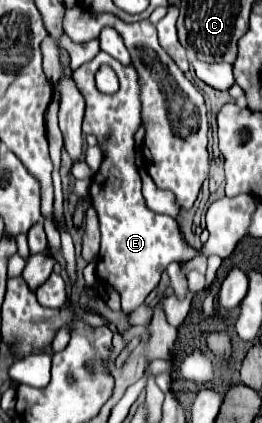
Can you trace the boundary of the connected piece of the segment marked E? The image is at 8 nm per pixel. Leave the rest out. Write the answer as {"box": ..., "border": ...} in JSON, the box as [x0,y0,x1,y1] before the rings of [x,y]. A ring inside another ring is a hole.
{"box":[73,51,197,313],"border":[[[101,51],[95,59],[73,71],[73,81],[85,97],[83,133],[93,133],[99,139],[99,147],[105,155],[99,171],[91,183],[91,201],[97,209],[101,223],[101,251],[97,261],[97,275],[101,281],[117,287],[121,295],[123,313],[133,313],[147,295],[157,287],[161,273],[171,261],[193,259],[197,251],[187,247],[177,221],[169,215],[159,215],[145,205],[141,195],[141,179],[135,167],[135,141],[133,135],[141,125],[141,85],[133,65],[121,65],[109,53]],[[101,65],[111,65],[119,77],[119,91],[115,95],[103,95],[95,87],[95,71]]]}

